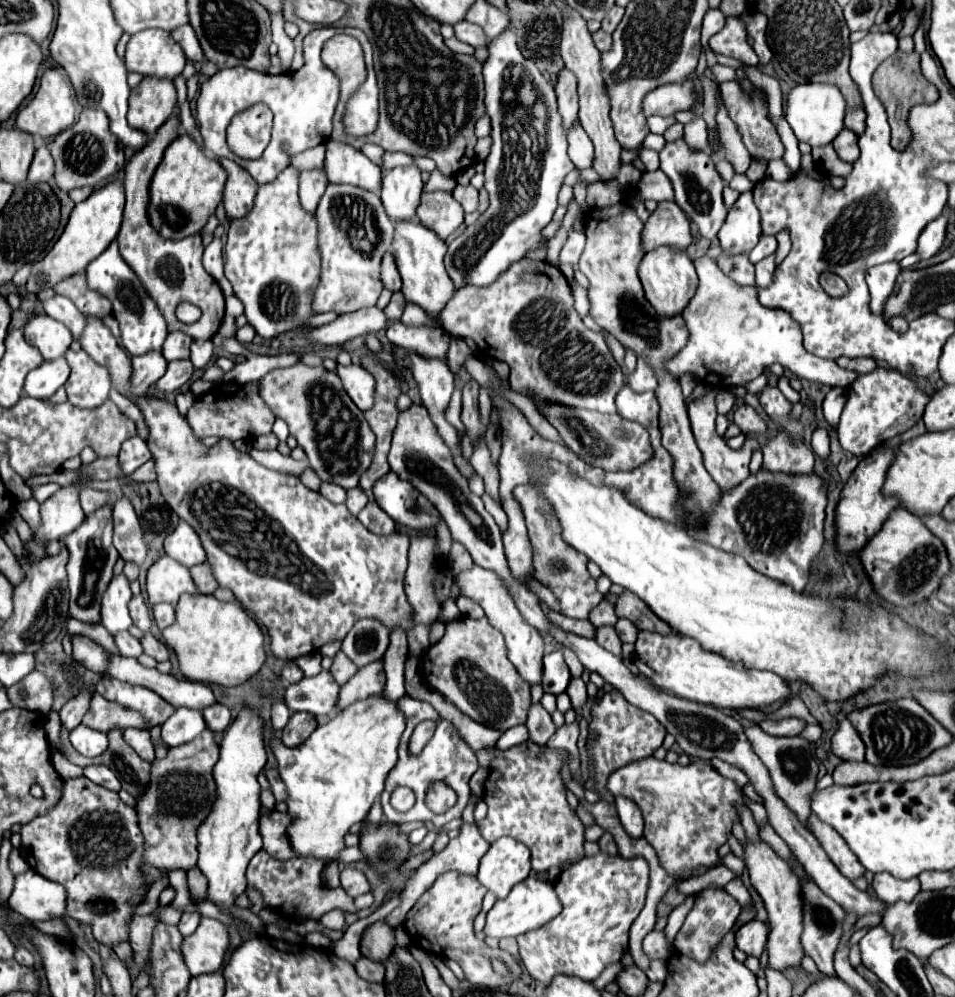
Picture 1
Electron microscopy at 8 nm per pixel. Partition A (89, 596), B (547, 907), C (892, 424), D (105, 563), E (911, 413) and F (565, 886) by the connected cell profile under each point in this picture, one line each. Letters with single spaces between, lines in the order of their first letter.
A D
B
C E
F

